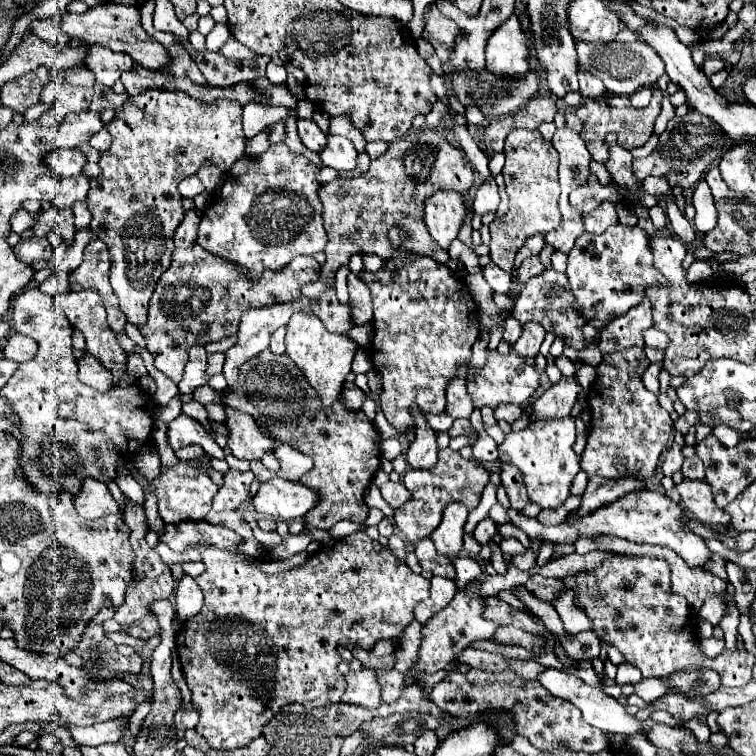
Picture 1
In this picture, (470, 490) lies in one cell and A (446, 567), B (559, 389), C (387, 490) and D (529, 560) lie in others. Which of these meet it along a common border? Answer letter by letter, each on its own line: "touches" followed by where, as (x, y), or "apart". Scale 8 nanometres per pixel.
A: touches (420, 541)
B: apart
C: touches (409, 494)
D: apart

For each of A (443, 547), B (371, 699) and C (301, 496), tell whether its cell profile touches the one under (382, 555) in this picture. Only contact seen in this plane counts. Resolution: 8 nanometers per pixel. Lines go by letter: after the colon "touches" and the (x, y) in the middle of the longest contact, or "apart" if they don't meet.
A: apart
B: touches (345, 687)
C: apart

